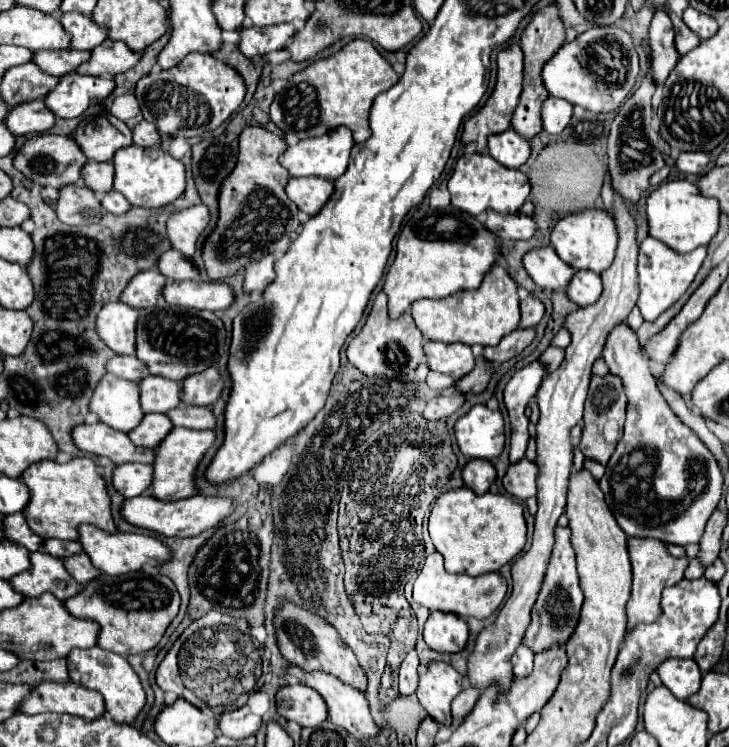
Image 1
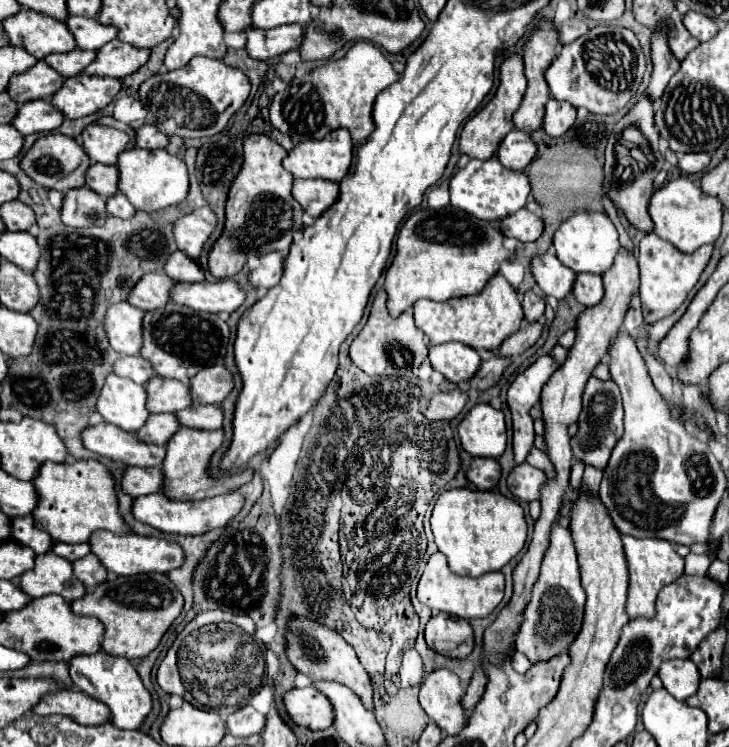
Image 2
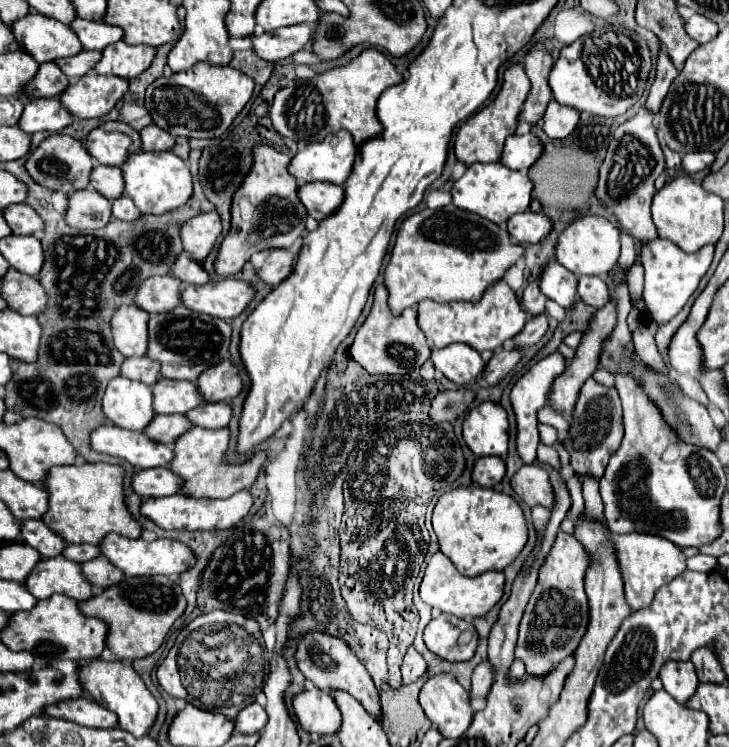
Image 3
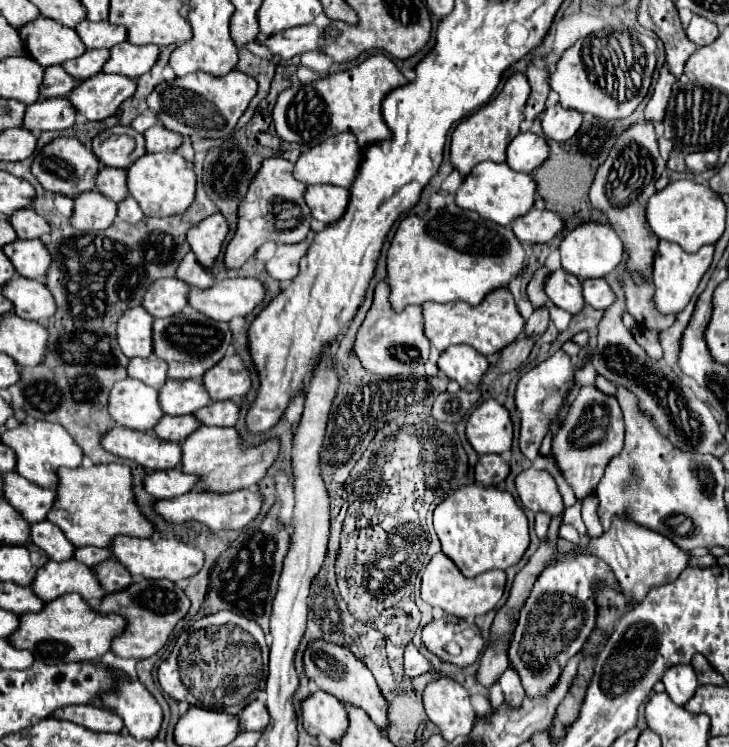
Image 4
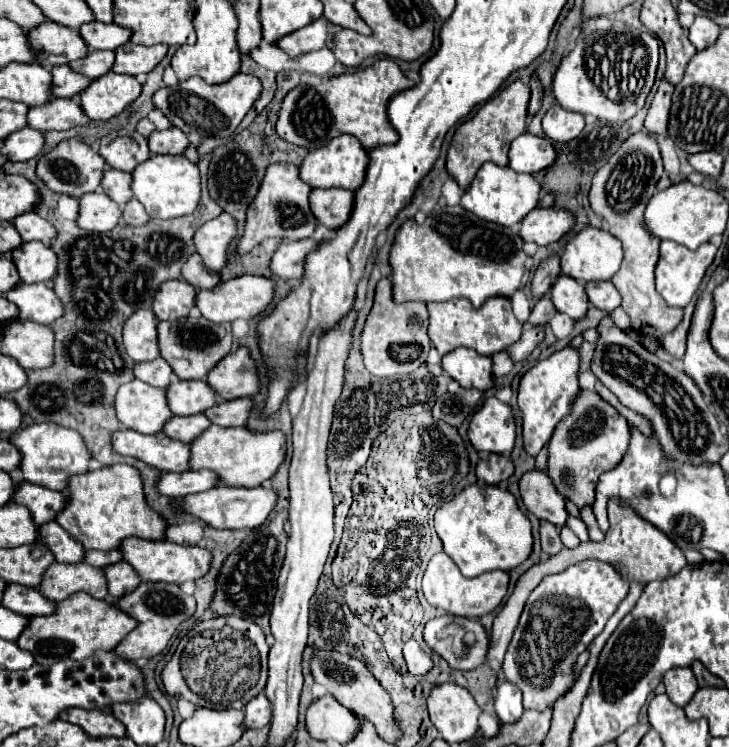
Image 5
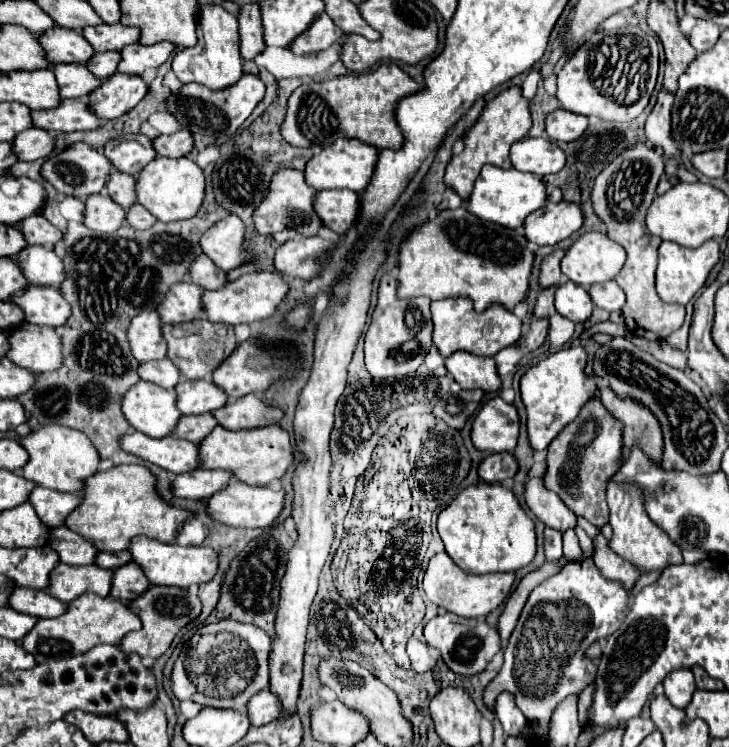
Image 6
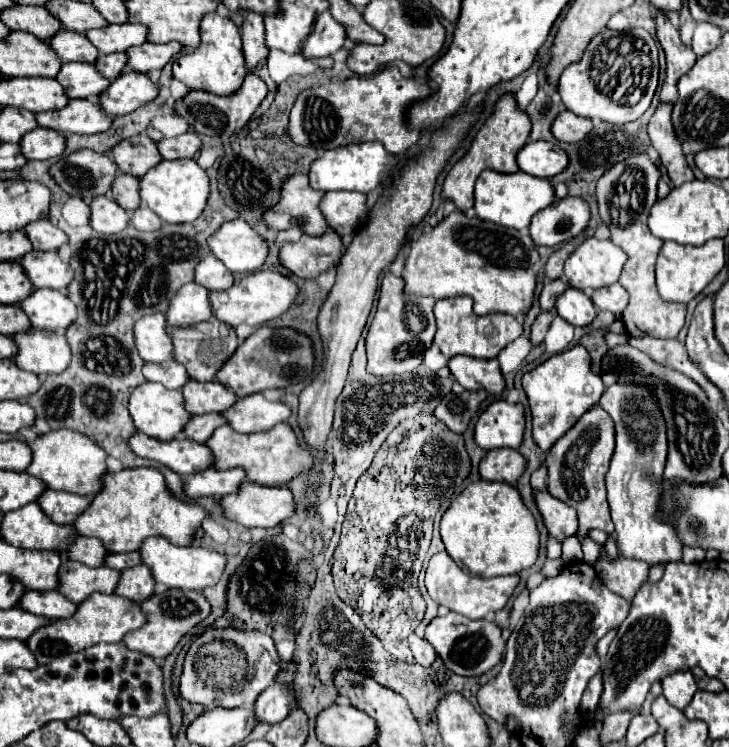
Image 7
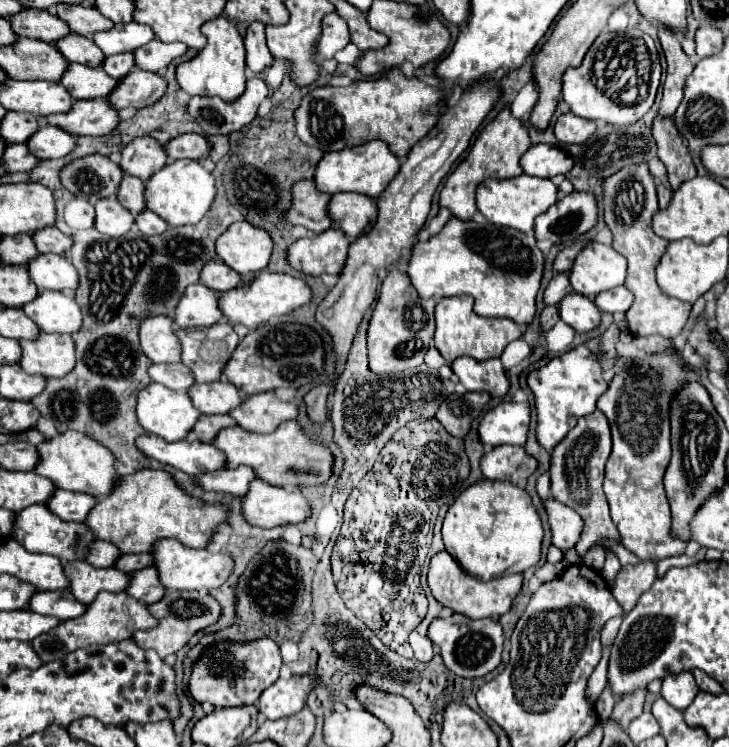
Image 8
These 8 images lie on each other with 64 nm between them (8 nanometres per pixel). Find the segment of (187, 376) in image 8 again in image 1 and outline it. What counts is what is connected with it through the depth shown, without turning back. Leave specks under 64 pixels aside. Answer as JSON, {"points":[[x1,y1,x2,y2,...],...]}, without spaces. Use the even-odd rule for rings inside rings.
{"points":[[114,356,108,362,108,372,112,372,114,376,120,376,124,380,130,382,140,382,142,378,148,376,148,368,144,362,140,362,136,356]]}

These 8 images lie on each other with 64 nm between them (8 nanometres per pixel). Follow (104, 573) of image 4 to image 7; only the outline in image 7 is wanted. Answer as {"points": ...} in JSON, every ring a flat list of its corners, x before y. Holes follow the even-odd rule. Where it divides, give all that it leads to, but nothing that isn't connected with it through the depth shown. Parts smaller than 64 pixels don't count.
{"points":[[140,564,122,572,116,594,126,596,132,602,144,602,148,600,148,596,152,596,152,592,156,592,154,588,156,588,156,582,150,574,150,568]]}

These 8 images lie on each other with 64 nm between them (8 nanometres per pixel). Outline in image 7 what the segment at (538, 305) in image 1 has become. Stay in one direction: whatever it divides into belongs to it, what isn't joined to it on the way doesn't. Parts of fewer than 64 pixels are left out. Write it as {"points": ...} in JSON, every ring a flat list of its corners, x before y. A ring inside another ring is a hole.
{"points":[[568,242,568,244,564,244,560,250,556,250,552,256,550,256,550,260,548,260,548,264,546,264,546,276,548,278,560,278,562,276,562,270,564,270,564,260,574,252,574,248,576,248,576,244,572,244,572,242]]}

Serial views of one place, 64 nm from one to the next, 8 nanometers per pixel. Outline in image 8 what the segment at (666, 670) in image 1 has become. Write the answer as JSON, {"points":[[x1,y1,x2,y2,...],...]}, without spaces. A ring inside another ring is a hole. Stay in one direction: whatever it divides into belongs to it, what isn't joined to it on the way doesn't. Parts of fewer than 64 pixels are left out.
{"points":[[690,672,666,676,662,682,662,698,678,710,688,708,692,704,692,700,696,698,696,694,698,694,698,686]]}

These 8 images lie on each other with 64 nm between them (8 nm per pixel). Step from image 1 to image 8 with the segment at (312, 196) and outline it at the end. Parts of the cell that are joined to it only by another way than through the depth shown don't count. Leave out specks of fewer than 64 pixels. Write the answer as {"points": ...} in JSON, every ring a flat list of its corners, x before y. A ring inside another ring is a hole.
{"points":[[336,194,328,204,330,216,350,240,362,236,376,220,376,202,364,194]]}

